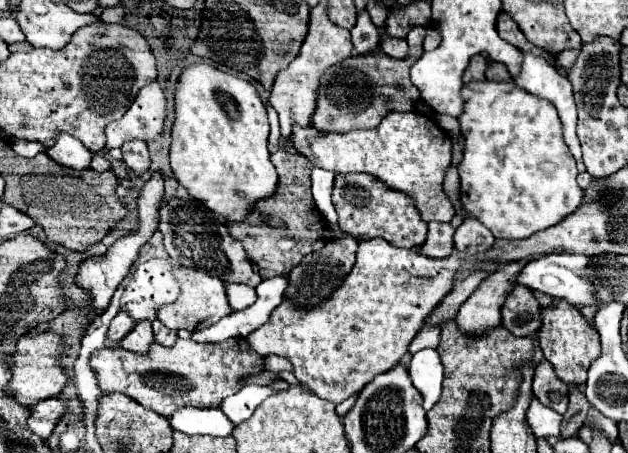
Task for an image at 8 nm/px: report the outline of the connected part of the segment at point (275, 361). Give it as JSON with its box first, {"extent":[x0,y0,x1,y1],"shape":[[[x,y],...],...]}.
{"extent":[265,355,293,373],"shape":[[[269,355],[265,357],[265,370],[272,371],[275,373],[283,371],[293,371],[293,366],[290,361],[285,357],[280,357],[277,355]]]}

